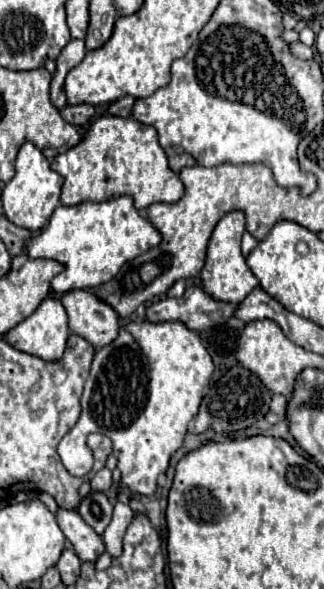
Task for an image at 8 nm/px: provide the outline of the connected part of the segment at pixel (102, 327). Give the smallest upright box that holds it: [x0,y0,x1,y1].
[61,291,119,349]

